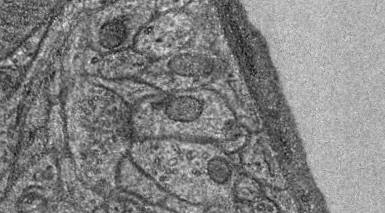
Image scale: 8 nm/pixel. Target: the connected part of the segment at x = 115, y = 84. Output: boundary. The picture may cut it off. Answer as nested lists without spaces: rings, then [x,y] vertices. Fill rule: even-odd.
[[[97,74],[86,75],[86,79],[92,84],[103,86],[115,92],[129,107],[134,106],[144,97],[162,92],[160,89],[135,78],[107,79]]]

